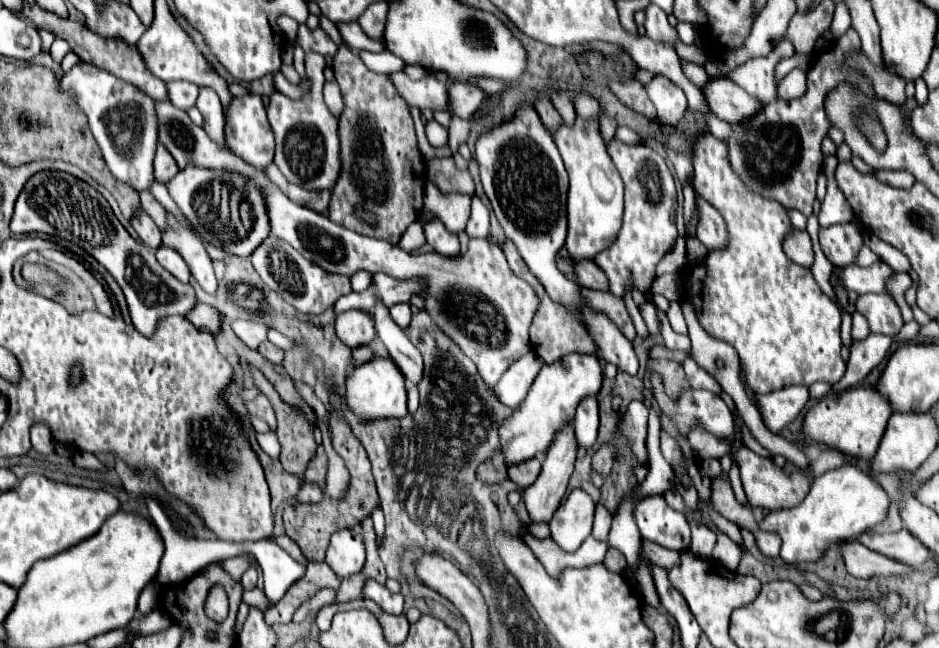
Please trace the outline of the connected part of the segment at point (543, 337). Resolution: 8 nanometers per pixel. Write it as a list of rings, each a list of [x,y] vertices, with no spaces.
[[[507,241],[507,243],[503,245],[503,251],[505,251],[505,257],[507,257],[507,261],[509,261],[511,271],[513,271],[517,277],[523,277],[523,279],[537,291],[537,297],[539,297],[539,301],[541,301],[541,303],[539,303],[539,309],[537,309],[537,313],[535,313],[535,317],[533,317],[531,331],[529,331],[533,351],[535,351],[537,355],[541,355],[541,357],[545,359],[545,363],[555,363],[557,359],[561,359],[563,355],[573,353],[573,351],[577,351],[577,353],[597,353],[597,347],[595,347],[593,339],[589,337],[589,333],[585,331],[585,327],[583,327],[583,323],[579,321],[579,317],[577,317],[575,313],[571,313],[571,311],[565,311],[565,307],[561,307],[561,305],[557,305],[557,303],[553,303],[553,301],[549,299],[549,295],[545,293],[543,285],[541,285],[541,283],[535,279],[535,275],[527,269],[525,261],[519,257],[519,253],[517,253],[517,249],[513,247],[511,241]]]

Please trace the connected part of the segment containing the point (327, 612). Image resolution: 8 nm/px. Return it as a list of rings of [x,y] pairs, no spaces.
[[[361,599],[361,605],[359,601],[357,603],[335,603],[335,605],[325,605],[317,611],[317,617],[315,617],[315,623],[319,627],[319,631],[327,631],[331,627],[331,619],[337,611],[343,611],[343,609],[353,609],[353,607],[367,607],[371,609],[371,603],[363,603],[365,599]]]

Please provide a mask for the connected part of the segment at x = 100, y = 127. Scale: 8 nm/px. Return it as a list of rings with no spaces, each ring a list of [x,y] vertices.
[[[80,61],[76,65],[67,75],[63,75],[59,79],[59,91],[71,95],[75,105],[87,115],[89,129],[101,147],[101,153],[103,153],[103,159],[105,159],[109,171],[119,181],[131,183],[137,191],[149,189],[149,185],[153,181],[153,157],[155,157],[155,147],[157,147],[157,137],[159,137],[159,119],[155,113],[155,101],[145,91],[141,91],[139,87],[135,87],[131,83],[125,83],[123,79],[107,77],[107,71],[103,71],[95,65],[84,61]]]

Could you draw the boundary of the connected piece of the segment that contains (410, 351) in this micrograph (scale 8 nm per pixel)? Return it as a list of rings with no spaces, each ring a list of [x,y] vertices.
[[[377,305],[375,311],[373,311],[373,319],[375,319],[377,337],[387,347],[391,359],[399,365],[401,373],[407,379],[417,383],[421,379],[421,375],[423,375],[421,353],[409,343],[409,339],[405,337],[403,329],[391,319],[391,315],[389,315],[389,311],[385,307]]]

